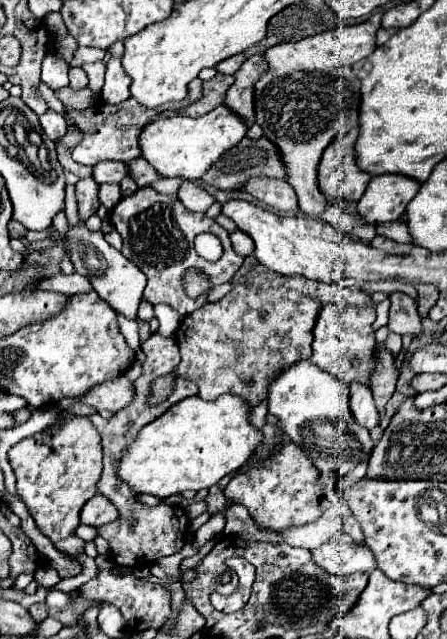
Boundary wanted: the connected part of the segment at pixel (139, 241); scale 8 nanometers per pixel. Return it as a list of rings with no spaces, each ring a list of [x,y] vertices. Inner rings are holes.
[[[140,188],[136,194],[124,196],[110,210],[110,220],[124,240],[122,254],[128,260],[132,260],[148,276],[148,284],[144,288],[144,300],[148,300],[152,304],[166,302],[172,308],[176,308],[182,316],[194,312],[196,308],[200,308],[202,304],[208,302],[206,294],[198,296],[196,300],[192,300],[184,294],[182,274],[186,272],[186,268],[190,268],[190,266],[202,268],[210,276],[210,286],[218,286],[218,284],[230,282],[234,272],[238,270],[238,266],[242,266],[242,260],[244,260],[242,256],[238,256],[232,250],[230,234],[222,226],[218,226],[214,220],[206,218],[202,212],[186,210],[178,198],[164,196],[152,188]],[[200,232],[212,232],[222,240],[224,254],[220,260],[208,262],[196,254],[194,236]]]

